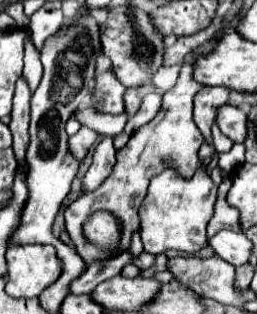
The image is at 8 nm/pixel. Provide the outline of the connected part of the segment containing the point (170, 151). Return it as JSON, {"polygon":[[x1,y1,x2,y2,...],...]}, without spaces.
{"polygon":[[225,27,209,43,203,43,201,47,197,47,187,57,187,61,181,67,177,85,163,95,163,107,161,107,159,115,151,123,147,123,141,129,137,129,133,133,133,137,129,139,129,143,125,145,125,149,117,151,117,165,115,165,113,173,95,191,89,191,87,195,81,195,77,201,73,201,65,209,67,233,71,235,71,241,75,243,75,249,79,251,79,255,83,257,83,261,87,265,91,261,97,261,97,259,107,259,105,249,97,249,97,245,85,241,85,237,83,237,83,223,89,219,89,215,93,211,103,211,105,209,105,211,109,211,109,213,113,213,115,217,121,219,121,225,123,225,123,231,125,231,125,239,119,245,121,245,121,249,129,249,131,233,139,231,139,227,137,227,139,225,137,211,139,211,139,205,141,205,141,201,143,201,143,197,147,193,147,185,149,185,151,177,161,173,167,167,177,169,183,177,191,177,195,173,195,169,199,167,197,151,203,145,203,135,201,135,201,131,197,129,197,125,193,121,193,97,203,85,193,81,193,61,197,61,197,53,209,53,209,49,213,49,213,45,217,45,217,41,221,39,223,31,225,31]]}

